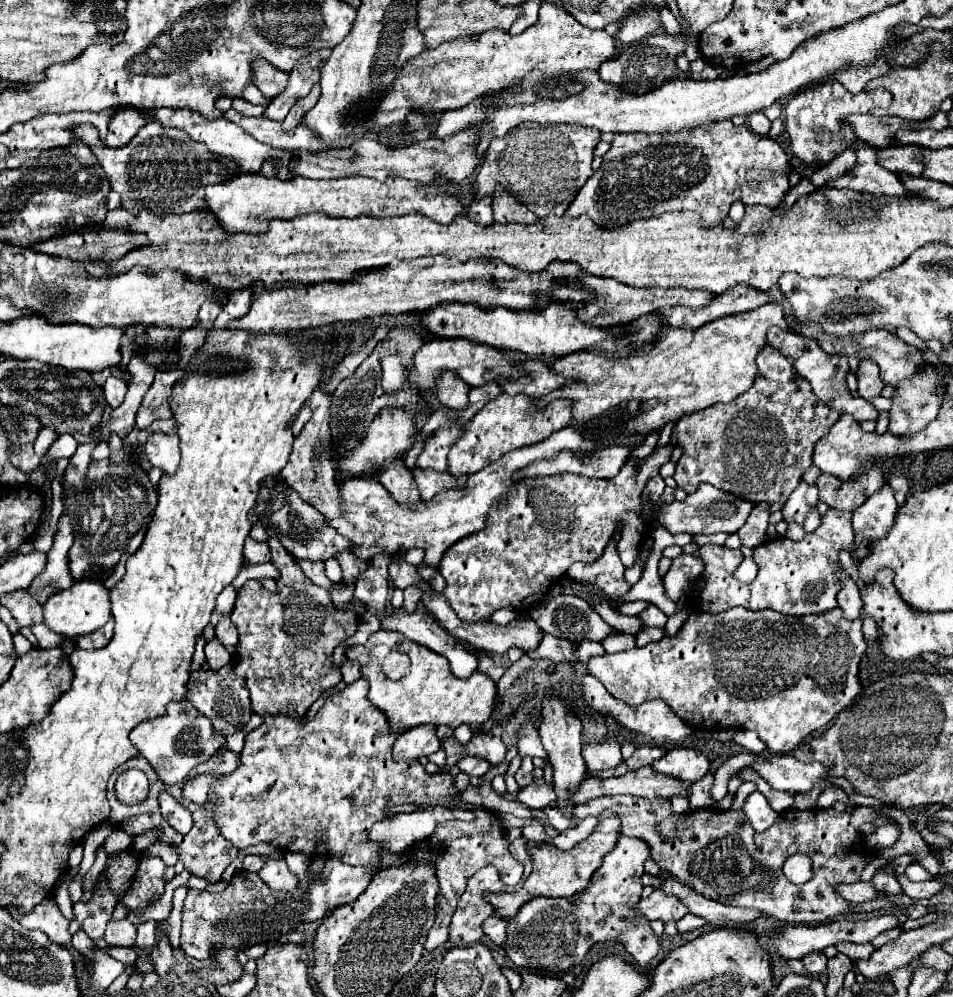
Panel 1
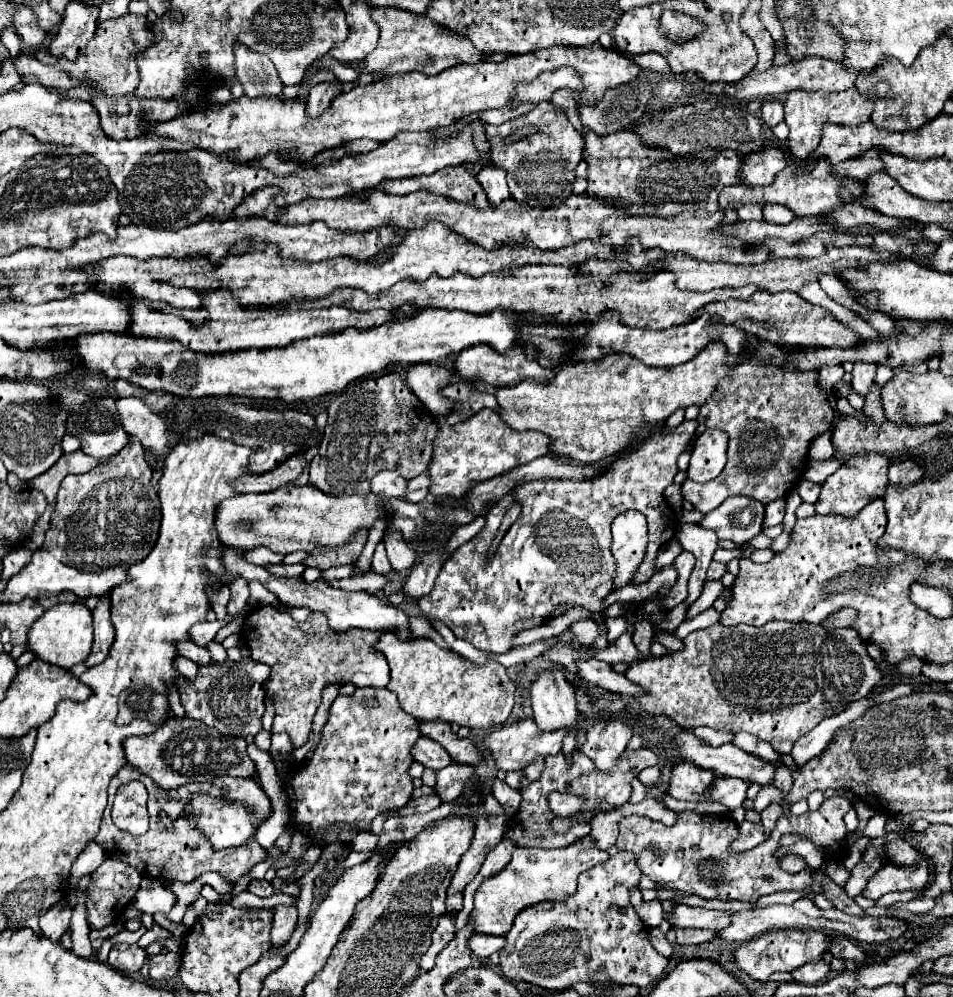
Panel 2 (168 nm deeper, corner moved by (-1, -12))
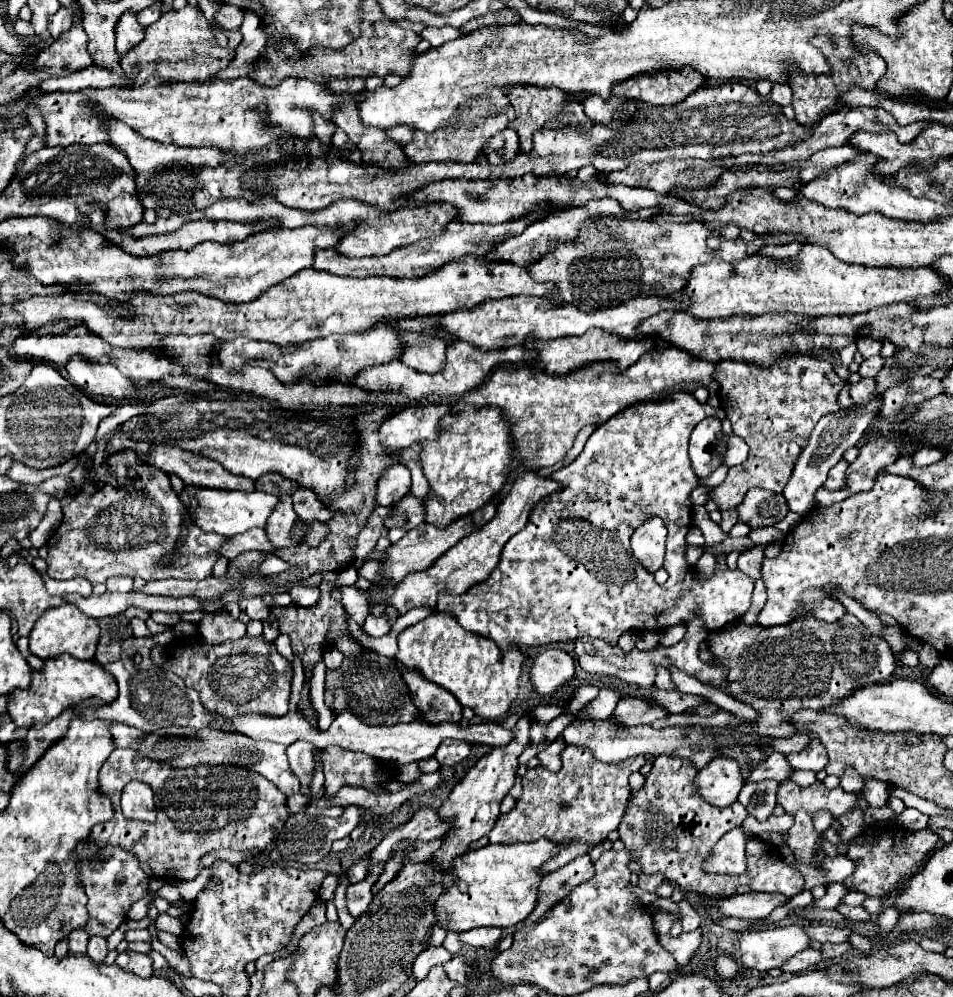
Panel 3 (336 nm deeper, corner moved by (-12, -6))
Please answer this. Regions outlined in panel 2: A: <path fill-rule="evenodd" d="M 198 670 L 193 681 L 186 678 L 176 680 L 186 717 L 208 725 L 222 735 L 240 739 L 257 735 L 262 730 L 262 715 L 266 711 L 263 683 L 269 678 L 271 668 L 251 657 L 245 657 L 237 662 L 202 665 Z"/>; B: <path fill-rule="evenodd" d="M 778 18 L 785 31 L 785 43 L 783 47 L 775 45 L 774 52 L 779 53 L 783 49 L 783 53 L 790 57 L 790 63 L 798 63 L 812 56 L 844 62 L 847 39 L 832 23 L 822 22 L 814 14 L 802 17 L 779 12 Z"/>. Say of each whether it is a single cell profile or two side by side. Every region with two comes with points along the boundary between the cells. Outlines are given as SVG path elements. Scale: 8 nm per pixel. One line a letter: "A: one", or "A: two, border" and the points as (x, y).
A: one
B: one

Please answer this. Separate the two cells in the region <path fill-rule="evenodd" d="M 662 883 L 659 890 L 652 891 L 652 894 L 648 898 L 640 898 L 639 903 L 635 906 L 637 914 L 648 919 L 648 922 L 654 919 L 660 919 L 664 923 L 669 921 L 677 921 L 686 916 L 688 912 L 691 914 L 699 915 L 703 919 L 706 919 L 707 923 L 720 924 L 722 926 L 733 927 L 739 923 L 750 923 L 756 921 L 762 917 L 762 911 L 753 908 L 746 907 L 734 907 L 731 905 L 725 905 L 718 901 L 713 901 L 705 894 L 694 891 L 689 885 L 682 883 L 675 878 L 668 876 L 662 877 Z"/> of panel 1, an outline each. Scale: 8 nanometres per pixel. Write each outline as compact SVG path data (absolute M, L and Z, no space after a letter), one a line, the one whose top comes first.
M662 877L659 890L676 895L687 904L689 912L706 919L707 923L720 924L722 926L733 927L739 923L750 923L762 917L762 911L746 907L734 907L725 905L718 901L713 901L705 894L694 891L689 885L682 883L675 878Z
M663 890L652 891L648 898L640 898L639 903L635 906L637 914L648 919L648 922L654 919L660 919L664 923L677 921L686 916L689 912L687 904L682 903L679 897Z

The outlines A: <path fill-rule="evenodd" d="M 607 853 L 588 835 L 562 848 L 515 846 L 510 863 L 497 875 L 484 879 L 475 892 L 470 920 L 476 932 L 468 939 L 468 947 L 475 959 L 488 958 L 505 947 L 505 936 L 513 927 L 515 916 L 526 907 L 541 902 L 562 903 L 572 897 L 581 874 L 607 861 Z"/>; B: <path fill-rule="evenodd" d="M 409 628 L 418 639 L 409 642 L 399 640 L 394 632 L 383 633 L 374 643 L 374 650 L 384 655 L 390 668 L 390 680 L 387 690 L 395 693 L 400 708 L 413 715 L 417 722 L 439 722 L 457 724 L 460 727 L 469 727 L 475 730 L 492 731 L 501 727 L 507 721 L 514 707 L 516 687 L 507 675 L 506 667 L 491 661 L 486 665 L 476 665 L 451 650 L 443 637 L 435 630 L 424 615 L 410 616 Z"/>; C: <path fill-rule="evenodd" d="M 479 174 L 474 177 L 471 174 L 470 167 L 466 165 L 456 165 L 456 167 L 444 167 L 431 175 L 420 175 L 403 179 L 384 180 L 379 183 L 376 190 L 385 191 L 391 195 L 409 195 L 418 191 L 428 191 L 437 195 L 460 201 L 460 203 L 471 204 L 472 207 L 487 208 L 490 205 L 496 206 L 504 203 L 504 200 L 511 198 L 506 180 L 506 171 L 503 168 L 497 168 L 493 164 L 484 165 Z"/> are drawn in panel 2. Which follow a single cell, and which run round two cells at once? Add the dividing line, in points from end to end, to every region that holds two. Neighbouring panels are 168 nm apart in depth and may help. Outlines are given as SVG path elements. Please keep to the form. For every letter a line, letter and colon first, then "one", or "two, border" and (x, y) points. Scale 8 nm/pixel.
A: two, border (475, 932), (490, 934), (504, 936)
B: two, border (418, 638), (428, 637), (442, 648), (450, 650)
C: two, border (476, 177), (475, 180), (480, 185), (489, 203)

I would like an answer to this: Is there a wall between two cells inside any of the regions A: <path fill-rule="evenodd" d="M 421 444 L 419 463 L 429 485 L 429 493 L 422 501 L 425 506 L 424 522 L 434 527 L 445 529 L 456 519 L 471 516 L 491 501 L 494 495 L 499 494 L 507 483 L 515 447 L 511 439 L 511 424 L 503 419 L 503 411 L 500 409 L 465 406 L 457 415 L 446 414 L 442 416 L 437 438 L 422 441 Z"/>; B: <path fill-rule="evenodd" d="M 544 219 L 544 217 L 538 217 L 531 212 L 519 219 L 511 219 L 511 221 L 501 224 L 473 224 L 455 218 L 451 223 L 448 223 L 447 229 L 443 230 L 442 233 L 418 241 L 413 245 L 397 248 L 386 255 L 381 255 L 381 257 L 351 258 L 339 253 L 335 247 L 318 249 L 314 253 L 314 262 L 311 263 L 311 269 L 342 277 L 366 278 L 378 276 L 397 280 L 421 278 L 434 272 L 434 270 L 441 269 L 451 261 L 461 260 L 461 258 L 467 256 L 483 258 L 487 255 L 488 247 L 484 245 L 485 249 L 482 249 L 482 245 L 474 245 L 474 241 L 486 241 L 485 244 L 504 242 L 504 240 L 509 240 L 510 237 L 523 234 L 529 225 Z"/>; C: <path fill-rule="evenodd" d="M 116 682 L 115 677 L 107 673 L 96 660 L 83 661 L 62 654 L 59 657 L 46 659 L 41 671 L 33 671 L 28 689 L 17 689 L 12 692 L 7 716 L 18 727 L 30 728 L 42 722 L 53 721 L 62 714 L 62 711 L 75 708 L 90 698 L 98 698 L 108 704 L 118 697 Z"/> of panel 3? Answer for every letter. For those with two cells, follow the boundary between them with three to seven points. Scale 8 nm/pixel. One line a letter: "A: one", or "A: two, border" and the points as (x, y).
A: one
B: one
C: one

